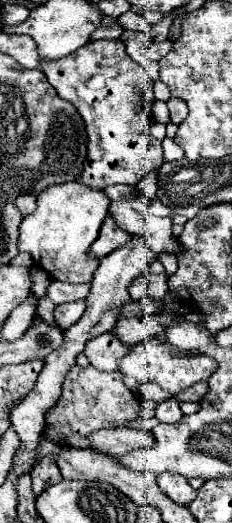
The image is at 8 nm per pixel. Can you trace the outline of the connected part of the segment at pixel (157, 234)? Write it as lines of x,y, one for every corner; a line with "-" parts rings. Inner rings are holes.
107,186
103,192
111,200
109,212
113,214
117,226
129,234
143,236
155,258
163,252
173,256
183,252
183,246
171,234
171,218
147,214
147,202
143,198
135,198
131,186

